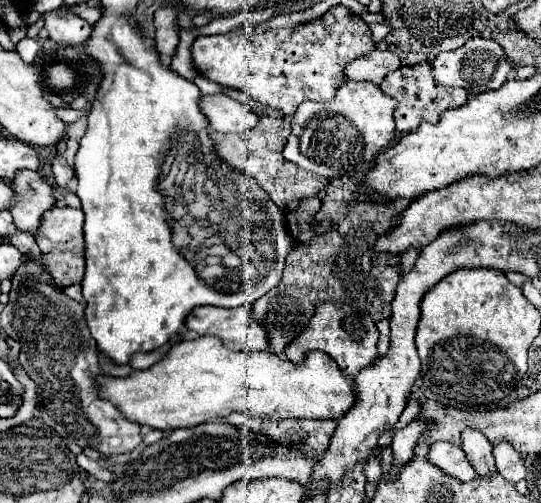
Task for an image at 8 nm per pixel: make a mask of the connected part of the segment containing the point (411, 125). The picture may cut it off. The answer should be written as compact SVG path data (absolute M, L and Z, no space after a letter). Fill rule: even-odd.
M430 64L402 66L402 68L398 68L396 72L390 72L384 78L384 82L380 84L380 88L398 102L398 108L394 112L394 120L396 120L396 130L400 134L414 132L422 122L436 124L440 120L440 114L444 110L458 108L458 106L462 106L462 104L468 102L468 92L464 88L444 88L444 86L438 86L432 80Z

